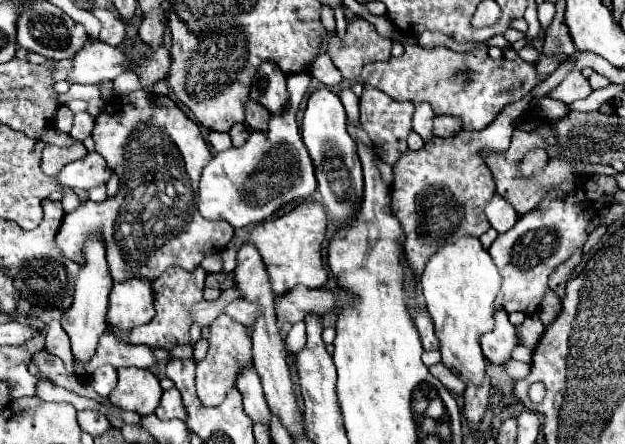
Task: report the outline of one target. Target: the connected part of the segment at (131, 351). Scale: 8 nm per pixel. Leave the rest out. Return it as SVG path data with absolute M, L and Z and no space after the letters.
M106 329L102 335L100 335L100 341L98 341L98 347L96 347L96 353L92 355L92 359L84 365L84 373L82 373L82 379L90 377L96 367L104 365L104 363L110 363L114 365L116 369L120 367L144 367L144 369L150 369L156 361L154 361L154 355L152 355L152 349L150 347L144 347L144 345L130 345L130 343L124 343L122 339L118 339L110 329Z

